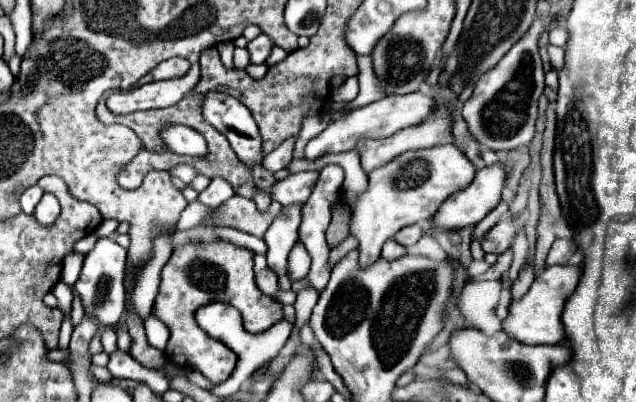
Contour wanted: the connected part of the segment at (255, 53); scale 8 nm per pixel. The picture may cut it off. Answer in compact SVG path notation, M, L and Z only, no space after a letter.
M258 35L256 39L252 39L252 41L248 43L248 47L246 47L248 53L250 53L250 63L256 63L256 65L266 63L272 47L274 47L274 43L270 41L268 35Z

